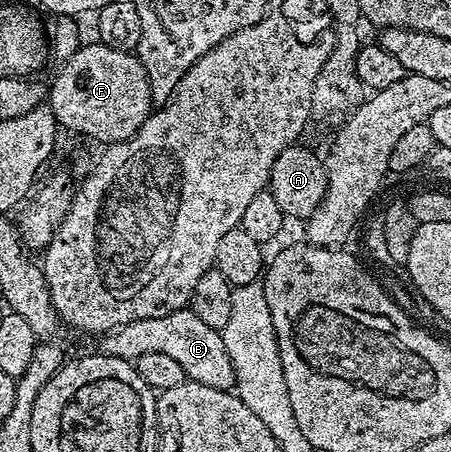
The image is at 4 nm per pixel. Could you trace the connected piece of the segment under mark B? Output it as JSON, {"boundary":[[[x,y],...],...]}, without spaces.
{"boundary":[[[190,310],[165,314],[161,318],[141,318],[137,322],[129,322],[102,333],[98,340],[98,355],[133,362],[141,358],[141,354],[166,354],[181,365],[187,379],[201,382],[201,386],[213,386],[217,390],[231,390],[235,387],[233,362],[229,358],[229,350],[225,350],[222,331],[205,326],[205,322],[201,322],[201,318],[197,318],[197,314]]]}

